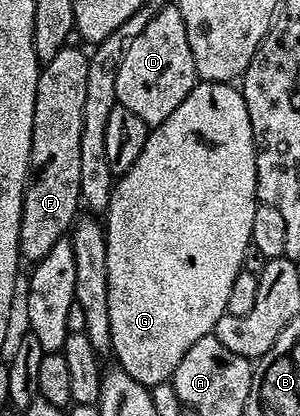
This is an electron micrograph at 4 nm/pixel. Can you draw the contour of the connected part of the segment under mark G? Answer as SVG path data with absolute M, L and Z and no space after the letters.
M200 81L190 91L190 95L186 95L186 99L182 99L182 103L178 103L178 107L170 111L168 118L149 132L146 147L142 147L142 155L134 159L134 167L119 174L112 187L106 220L103 222L108 272L109 317L106 336L112 340L112 349L116 352L115 364L125 369L138 383L151 387L169 380L178 363L182 363L182 355L186 355L186 351L190 351L190 347L194 347L198 339L209 336L215 330L218 319L228 312L226 299L230 299L230 287L234 287L234 279L238 279L244 268L243 256L246 255L248 245L252 243L257 204L256 144L250 127L250 111L246 111L243 92L235 84L226 81Z

